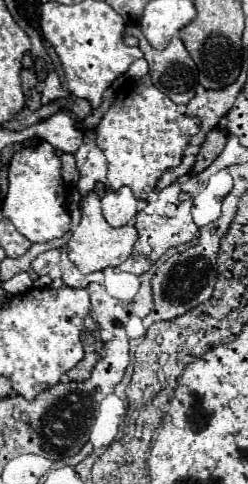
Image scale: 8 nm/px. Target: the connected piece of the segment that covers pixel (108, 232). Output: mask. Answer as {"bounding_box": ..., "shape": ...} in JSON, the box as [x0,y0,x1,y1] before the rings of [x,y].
{"bounding_box":[66,193,138,273],"shape":[[[88,193],[86,197],[82,197],[82,219],[80,225],[74,229],[66,249],[68,249],[68,257],[70,261],[82,271],[82,273],[94,273],[94,271],[102,271],[106,267],[116,267],[120,263],[126,261],[126,257],[132,251],[134,241],[138,239],[134,225],[124,225],[120,229],[114,229],[106,223],[106,219],[102,217],[100,211],[100,197],[96,193]]]}

